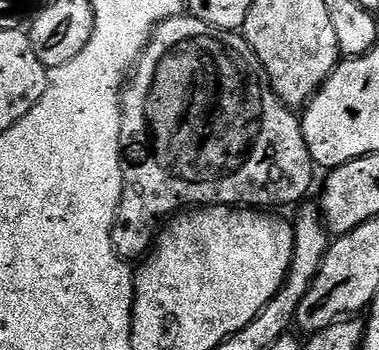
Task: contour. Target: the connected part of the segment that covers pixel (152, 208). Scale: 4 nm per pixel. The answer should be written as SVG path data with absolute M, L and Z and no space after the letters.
M177 16L168 18L156 28L148 46L140 56L122 90L120 100L120 163L122 164L122 196L120 207L116 213L116 224L112 227L112 243L121 258L125 260L140 260L149 253L154 242L156 221L167 219L185 208L199 208L201 206L235 206L237 208L280 208L291 202L299 203L304 193L312 186L312 170L314 163L310 152L306 148L304 133L300 127L300 118L289 107L285 106L281 98L272 88L264 65L244 39L243 33L234 30L219 30L202 20L191 16Z

